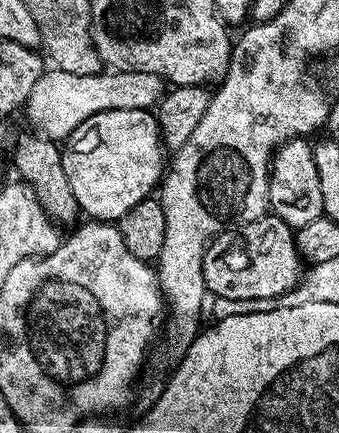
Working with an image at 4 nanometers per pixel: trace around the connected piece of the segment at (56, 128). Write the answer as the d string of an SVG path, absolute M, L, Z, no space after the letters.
M59 70L45 71L34 82L26 105L28 120L39 135L57 142L68 139L86 118L106 110L152 110L164 97L166 82L158 74L101 70L94 74L70 74Z

